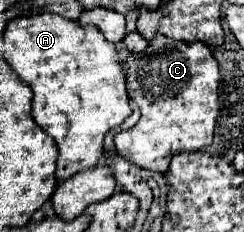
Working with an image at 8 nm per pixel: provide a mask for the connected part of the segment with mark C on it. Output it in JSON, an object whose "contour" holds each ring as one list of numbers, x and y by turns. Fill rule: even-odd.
{"contour":[[157,34,143,54,129,54,123,68,129,98,141,108,139,122,115,134,115,148,123,158,147,170,167,172,175,154,199,152,211,144,219,116,221,74,207,44,187,44]]}

